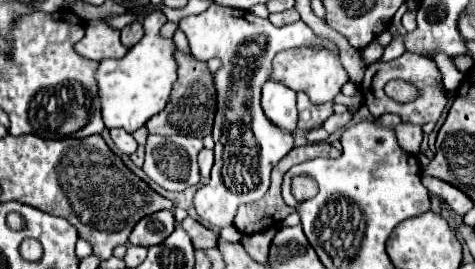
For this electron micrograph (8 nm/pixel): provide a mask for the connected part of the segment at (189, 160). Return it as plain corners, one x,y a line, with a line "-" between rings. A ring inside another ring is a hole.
148,135
148,141
146,141
146,161
144,161
142,169
160,187
164,187
168,191
184,191
186,187
192,187
192,185
196,185
200,181
196,157
198,157
202,147
204,147
202,139
198,139
198,137

